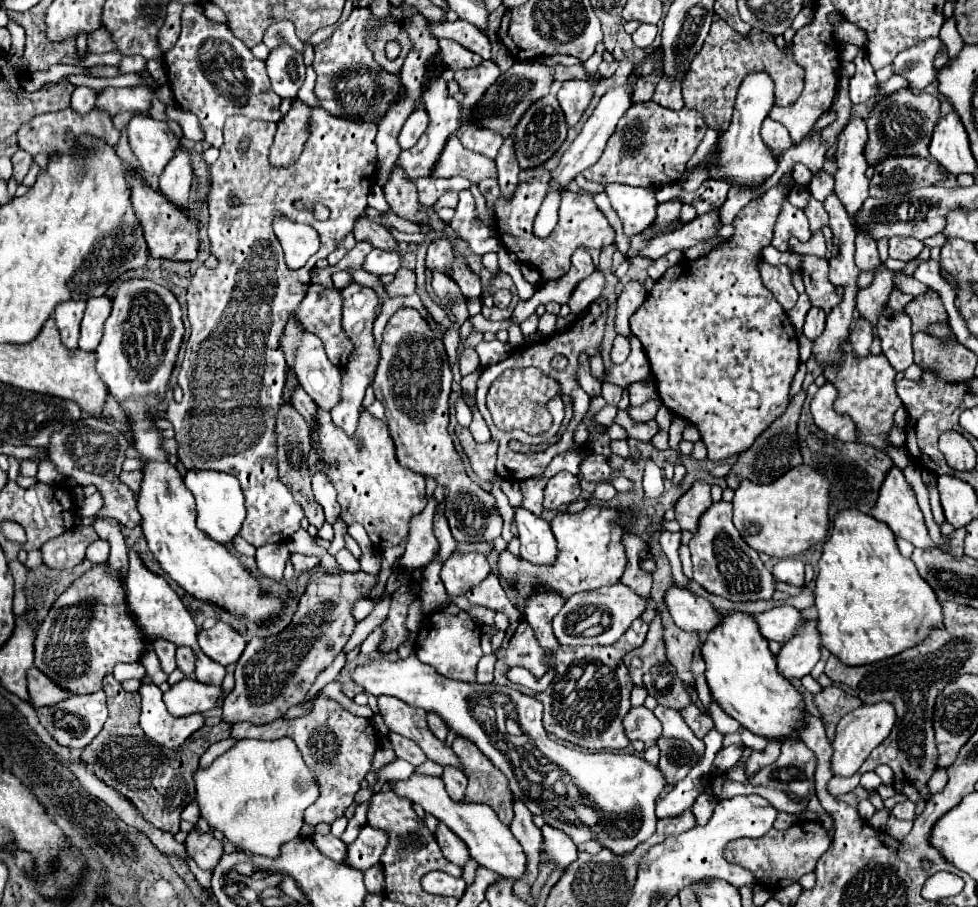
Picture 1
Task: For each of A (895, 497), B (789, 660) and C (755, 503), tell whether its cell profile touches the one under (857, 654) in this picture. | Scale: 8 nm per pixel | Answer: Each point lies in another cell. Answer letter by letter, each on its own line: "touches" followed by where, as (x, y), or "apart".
A: touches (885, 524)
B: touches (818, 632)
C: touches (827, 533)

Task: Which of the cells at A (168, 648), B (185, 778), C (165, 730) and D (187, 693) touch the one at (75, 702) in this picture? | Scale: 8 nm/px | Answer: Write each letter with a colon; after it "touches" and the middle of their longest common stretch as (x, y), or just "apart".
A: apart
B: touches (99, 731)
C: apart
D: apart

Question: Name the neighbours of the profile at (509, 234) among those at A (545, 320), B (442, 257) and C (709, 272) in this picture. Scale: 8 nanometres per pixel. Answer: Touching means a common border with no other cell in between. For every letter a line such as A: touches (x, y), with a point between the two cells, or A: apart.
A: apart
B: apart
C: apart

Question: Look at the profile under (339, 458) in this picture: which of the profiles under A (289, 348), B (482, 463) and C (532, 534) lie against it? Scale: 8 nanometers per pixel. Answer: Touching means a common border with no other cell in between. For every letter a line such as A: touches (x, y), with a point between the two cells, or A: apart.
A: touches (323, 408)
B: apart
C: apart

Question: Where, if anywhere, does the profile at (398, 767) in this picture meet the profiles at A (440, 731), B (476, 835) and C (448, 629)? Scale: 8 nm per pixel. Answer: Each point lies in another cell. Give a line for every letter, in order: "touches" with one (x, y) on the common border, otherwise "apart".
A: apart
B: touches (404, 779)
C: apart

